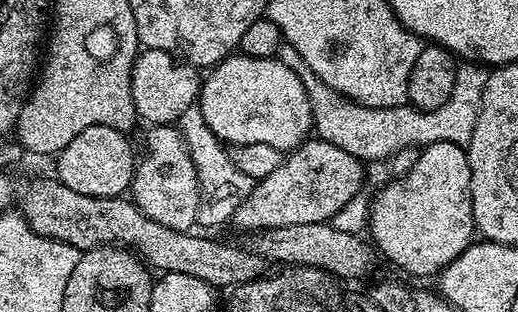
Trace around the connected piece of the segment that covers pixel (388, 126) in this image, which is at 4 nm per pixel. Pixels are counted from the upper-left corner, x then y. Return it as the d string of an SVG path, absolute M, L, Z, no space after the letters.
M284 41L277 48L277 61L290 67L299 75L303 89L311 106L313 131L322 141L340 147L360 161L379 161L409 147L424 147L435 142L455 143L464 148L474 134L475 123L481 110L482 91L486 85L488 70L477 63L463 63L458 66L455 85L451 96L442 107L424 113L406 103L391 108L369 108L355 104L337 93L300 58L299 51Z

